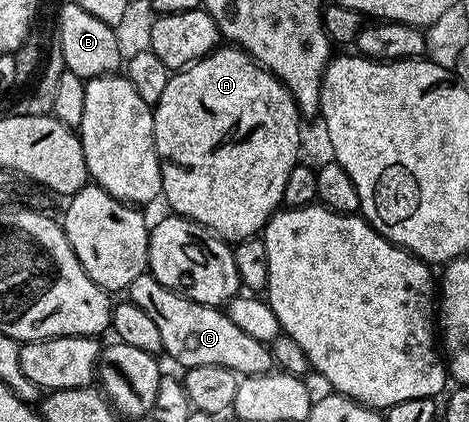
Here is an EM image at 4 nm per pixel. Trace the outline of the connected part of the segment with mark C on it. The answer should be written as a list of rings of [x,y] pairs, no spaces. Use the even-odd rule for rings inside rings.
[[[149,272],[136,276],[128,287],[128,301],[136,304],[154,323],[160,332],[162,349],[171,354],[182,368],[200,364],[220,364],[232,368],[240,376],[247,374],[269,374],[275,369],[274,355],[269,345],[260,340],[252,340],[226,315],[225,309],[205,306],[196,300],[188,300],[184,295],[172,292],[160,284]]]

